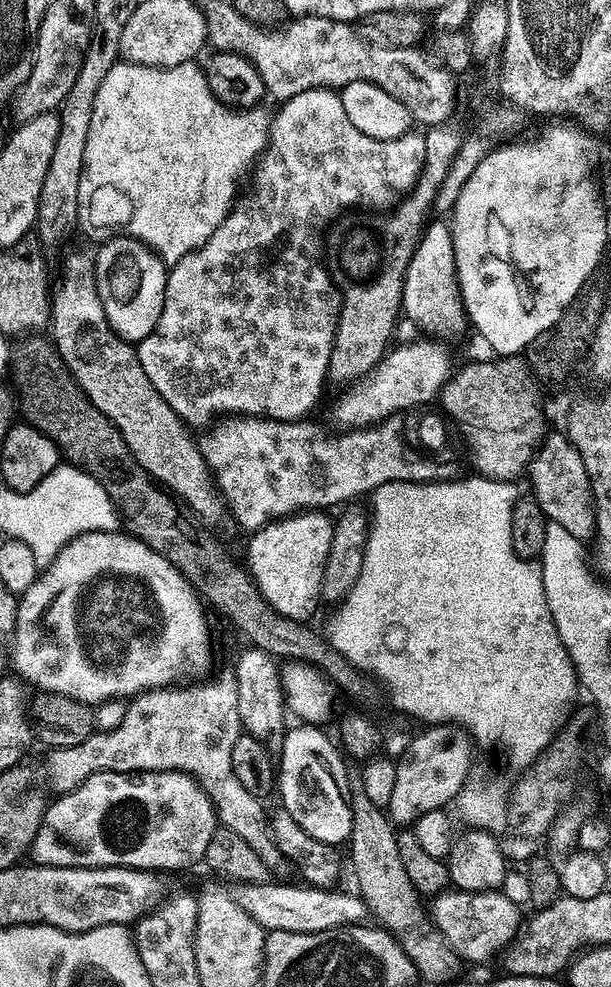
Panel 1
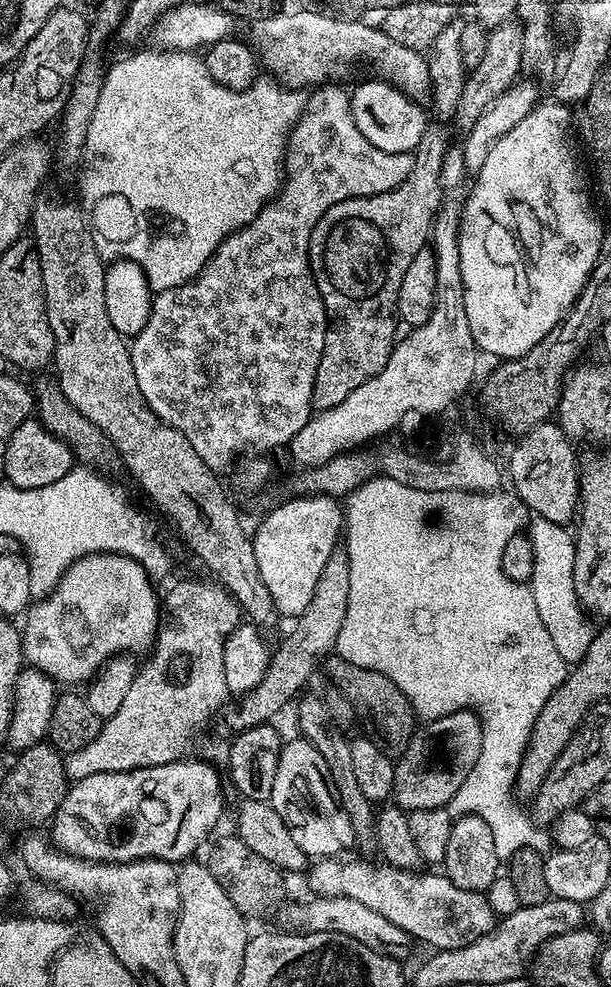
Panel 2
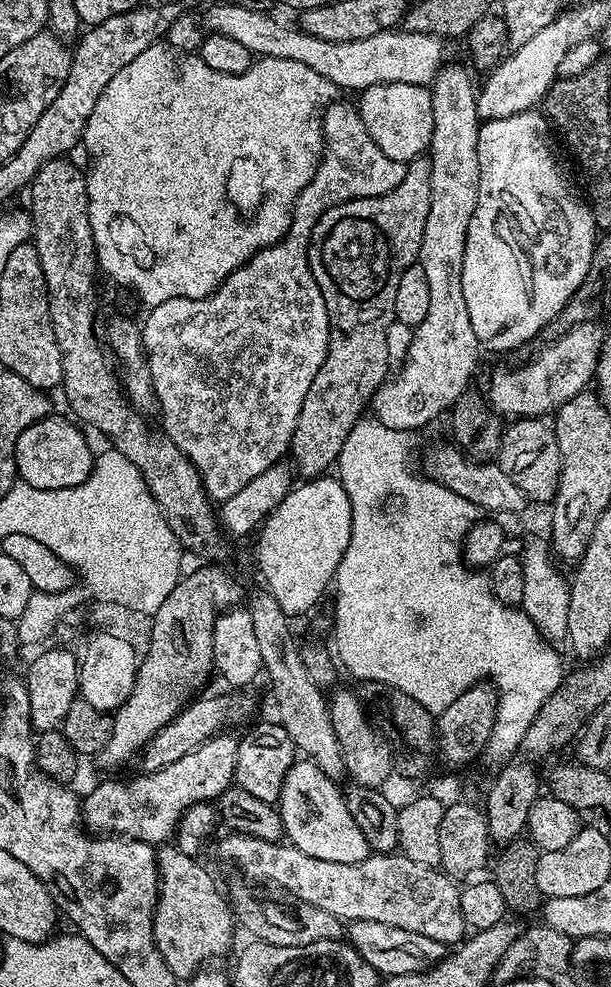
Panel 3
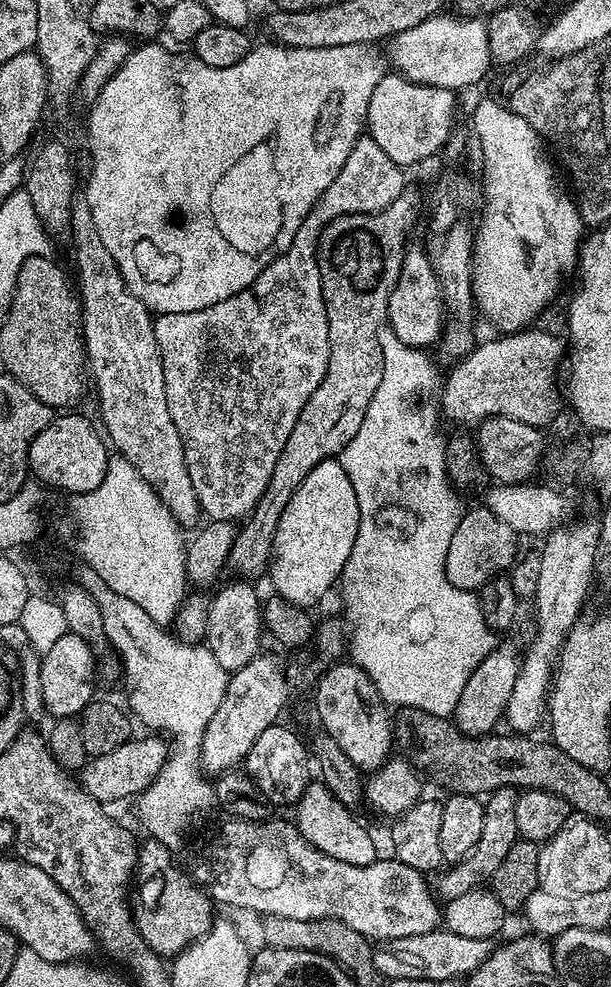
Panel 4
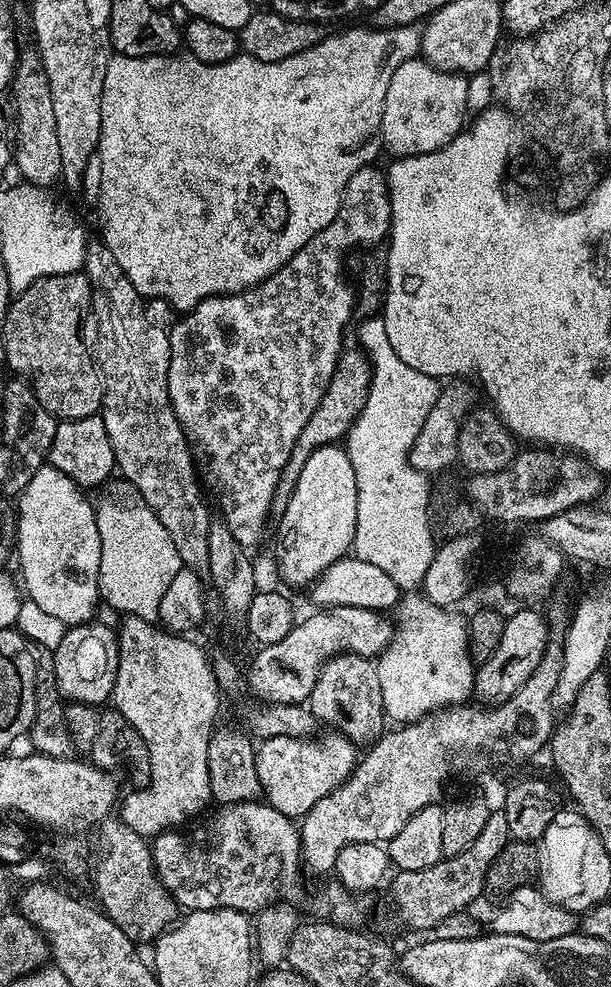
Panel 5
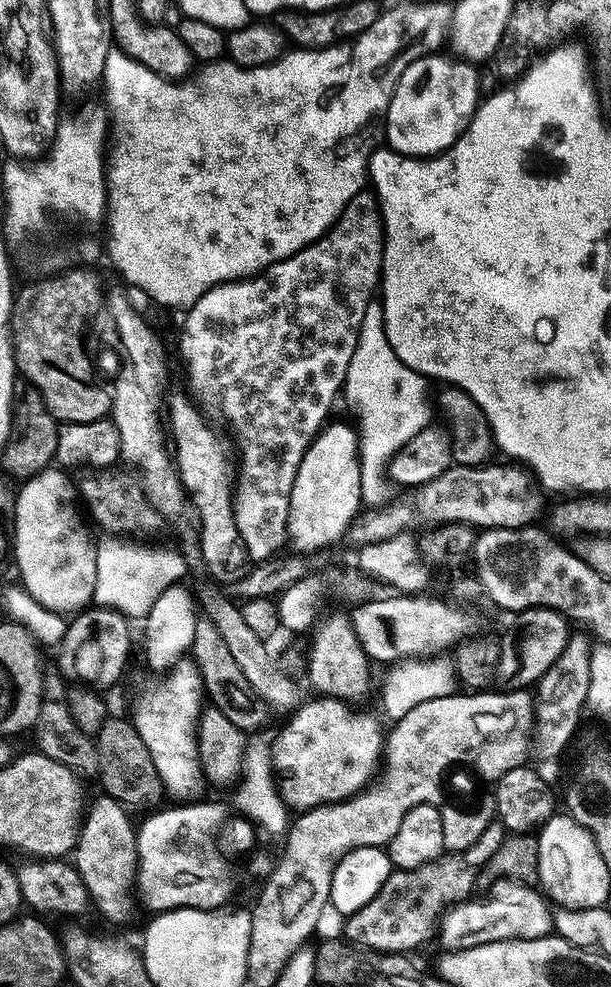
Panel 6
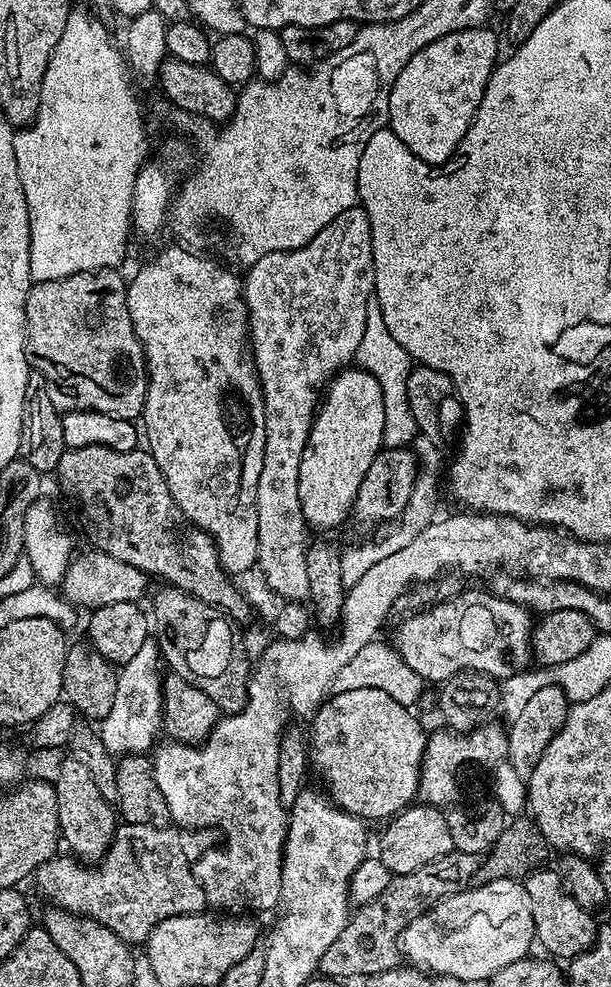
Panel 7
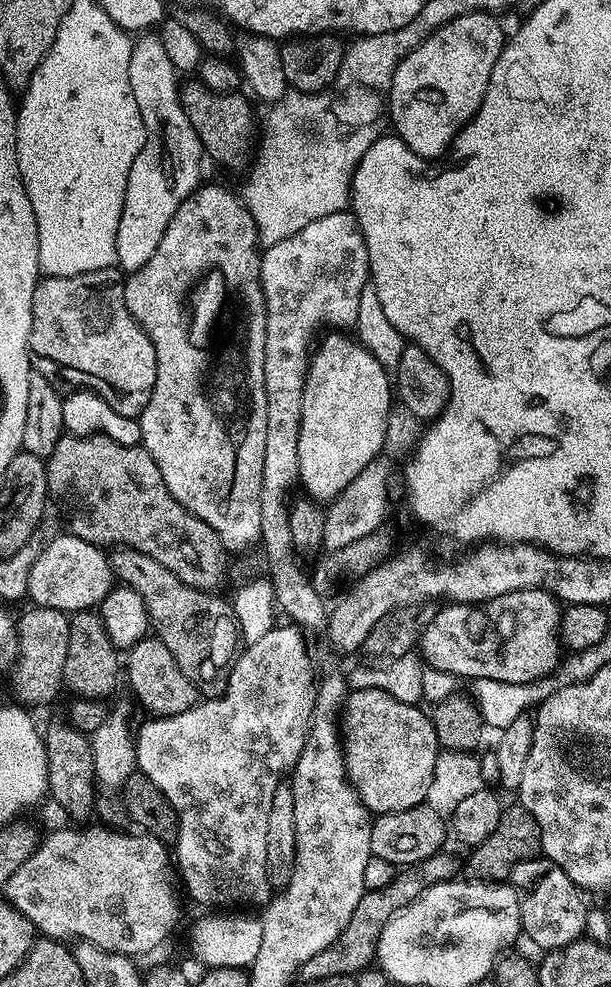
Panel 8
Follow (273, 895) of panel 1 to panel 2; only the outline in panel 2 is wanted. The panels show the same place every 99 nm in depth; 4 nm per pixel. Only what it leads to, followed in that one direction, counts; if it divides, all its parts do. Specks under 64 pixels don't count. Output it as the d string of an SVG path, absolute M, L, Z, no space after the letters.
M313 895L312 900L305 904L287 905L288 920L293 929L300 932L333 932L334 934L346 934L366 946L377 949L386 956L404 958L408 947L414 944L413 937L402 931L390 918L382 918L378 910L370 910L370 906L362 906L354 898L342 898L341 896L318 896Z

